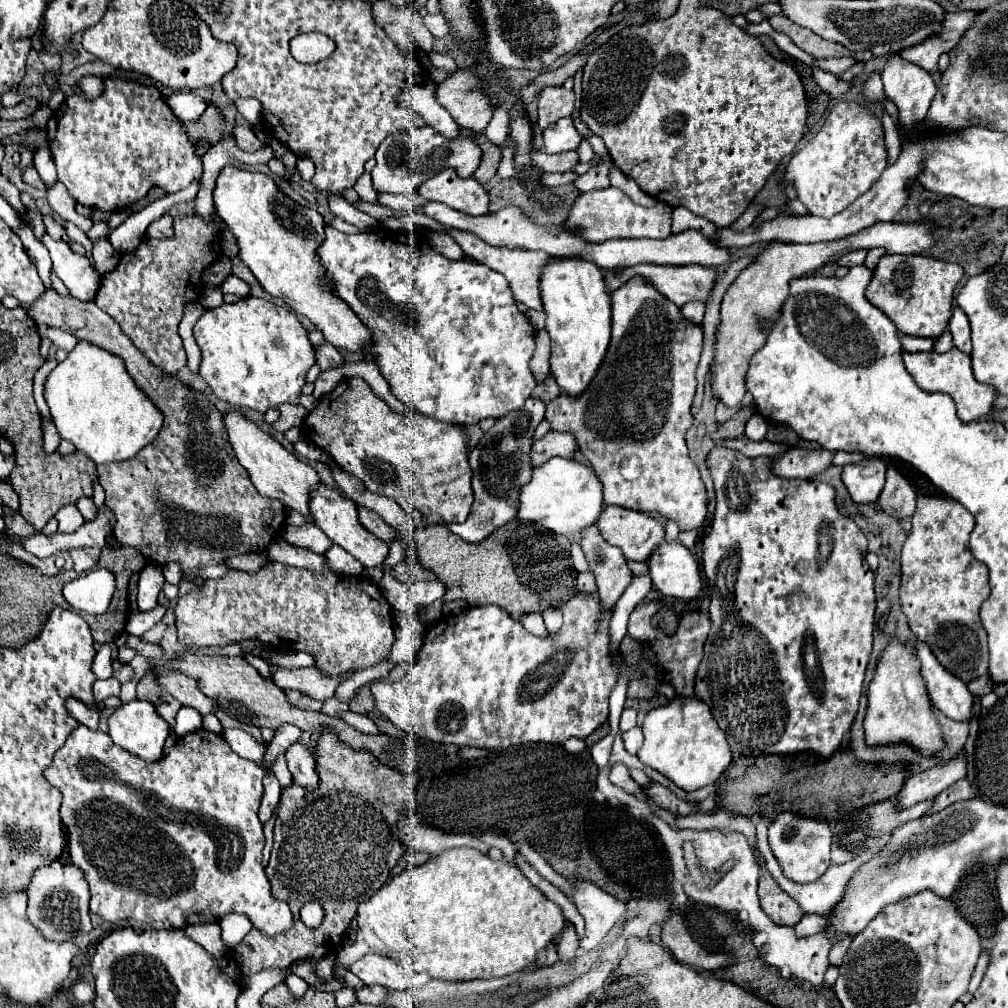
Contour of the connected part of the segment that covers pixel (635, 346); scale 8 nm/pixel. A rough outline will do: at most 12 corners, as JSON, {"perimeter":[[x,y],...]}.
{"perimeter":[[643,278],[609,352],[547,404],[605,504],[707,514],[687,454],[701,326]]}

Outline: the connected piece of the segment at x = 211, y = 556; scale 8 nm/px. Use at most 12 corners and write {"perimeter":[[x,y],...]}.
{"perimeter":[[95,302],[27,312],[117,354],[165,416],[97,466],[121,546],[231,572],[285,506],[263,498],[203,392],[153,366]]}

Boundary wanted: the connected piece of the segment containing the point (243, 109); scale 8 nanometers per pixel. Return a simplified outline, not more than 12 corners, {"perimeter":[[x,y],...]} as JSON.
{"perimeter":[[237,98],[239,114],[253,126],[261,124],[261,104]]}

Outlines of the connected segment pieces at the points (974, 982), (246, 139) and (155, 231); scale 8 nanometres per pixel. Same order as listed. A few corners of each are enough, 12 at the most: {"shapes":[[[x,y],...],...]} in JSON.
{"shapes":[[[987,952],[979,956],[973,978],[969,982],[971,994],[977,990],[987,964],[989,954]],[[235,126],[233,136],[241,150],[263,148],[251,126]],[[169,214],[153,220],[147,228],[151,238],[169,238],[173,218]]]}

